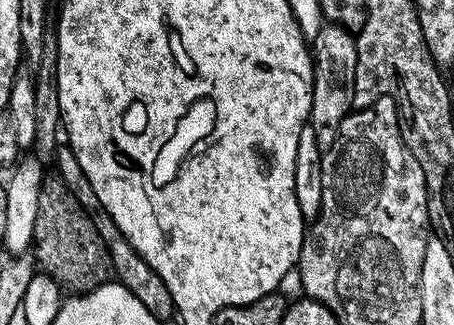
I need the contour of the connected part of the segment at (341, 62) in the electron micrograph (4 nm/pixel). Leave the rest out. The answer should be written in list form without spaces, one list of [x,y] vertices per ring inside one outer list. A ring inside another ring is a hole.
[[[327,23],[311,41],[311,53],[314,57],[314,67],[312,105],[308,124],[315,133],[317,147],[322,154],[325,154],[335,143],[339,125],[353,107],[355,70],[358,61],[356,38],[345,28]]]

